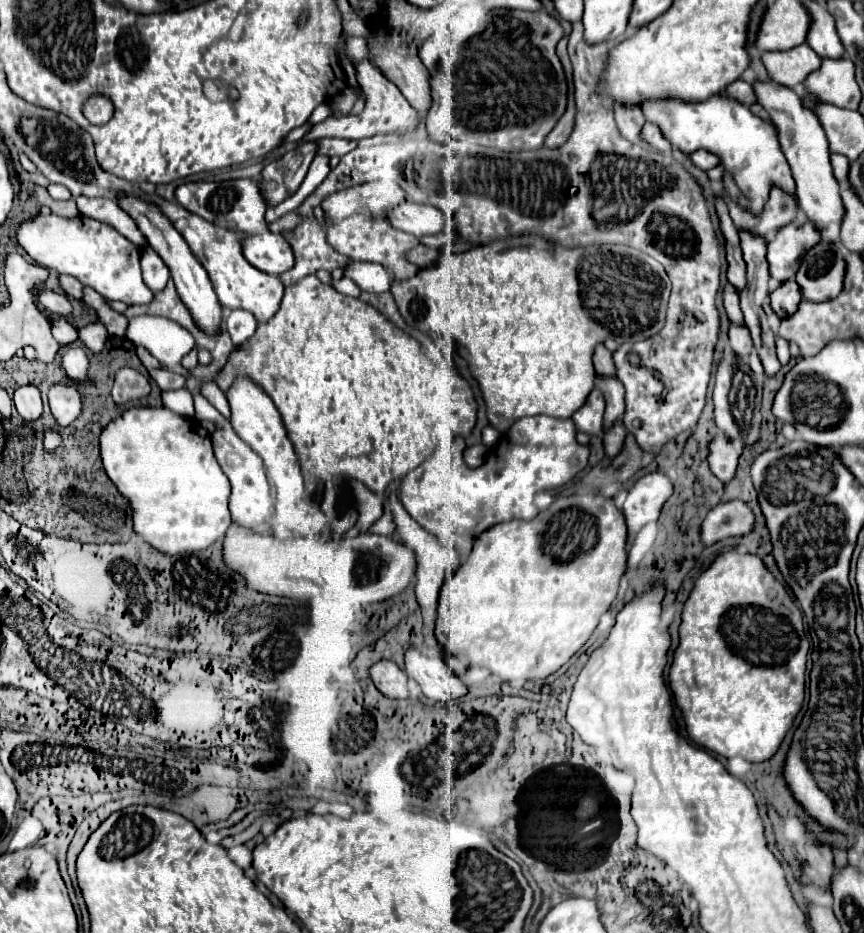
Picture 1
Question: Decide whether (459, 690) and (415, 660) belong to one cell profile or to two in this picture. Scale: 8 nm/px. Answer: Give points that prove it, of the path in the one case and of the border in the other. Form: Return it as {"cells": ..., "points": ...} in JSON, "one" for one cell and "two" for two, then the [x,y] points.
{"cells":"one","points":[[446,677]]}

